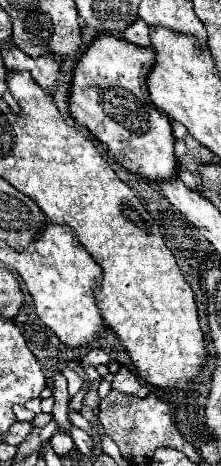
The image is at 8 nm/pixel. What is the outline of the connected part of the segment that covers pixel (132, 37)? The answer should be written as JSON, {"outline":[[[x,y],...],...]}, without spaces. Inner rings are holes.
{"outline":[[[137,19],[127,31],[125,31],[125,39],[135,43],[137,47],[151,47],[151,39],[149,39],[149,27],[143,19]]]}

